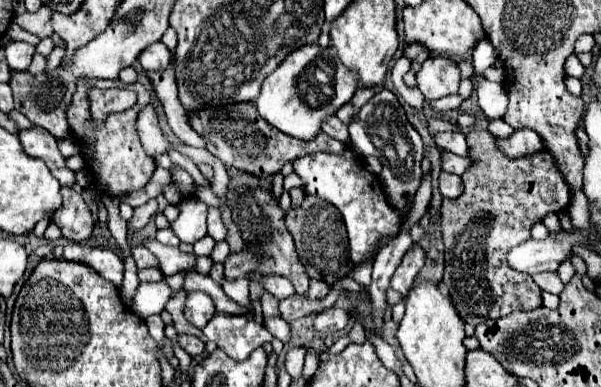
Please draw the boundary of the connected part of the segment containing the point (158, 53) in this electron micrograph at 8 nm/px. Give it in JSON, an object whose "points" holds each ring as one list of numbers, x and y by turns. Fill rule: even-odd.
{"points":[[155,42,151,46,147,46,147,50,143,50,143,54,139,54,137,62,145,68,145,70,163,70,169,66,169,50,167,46,163,46,161,42]]}

